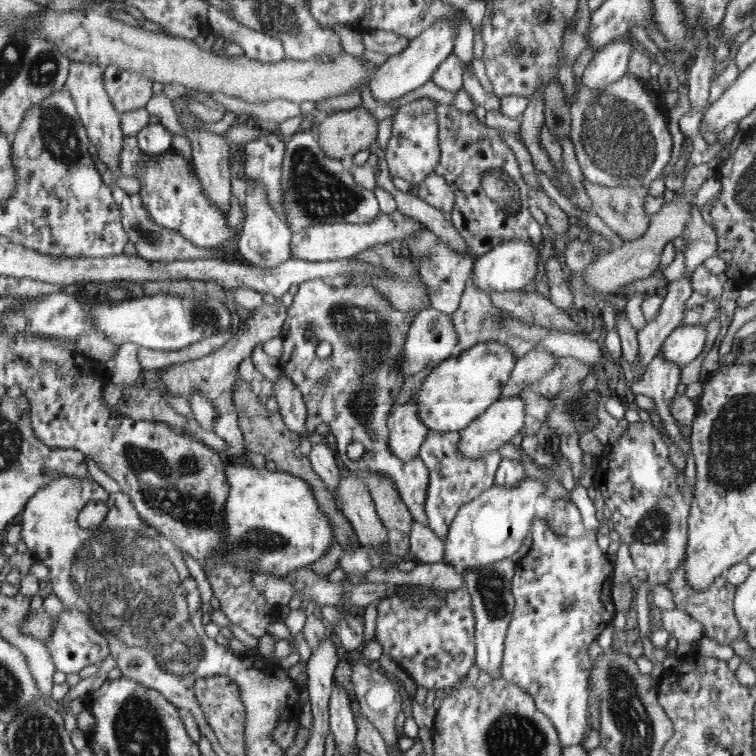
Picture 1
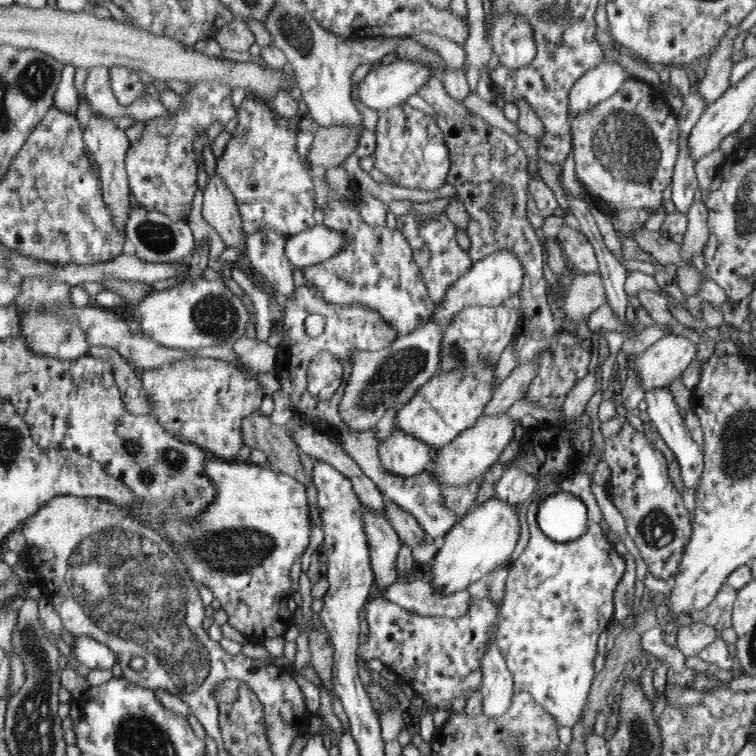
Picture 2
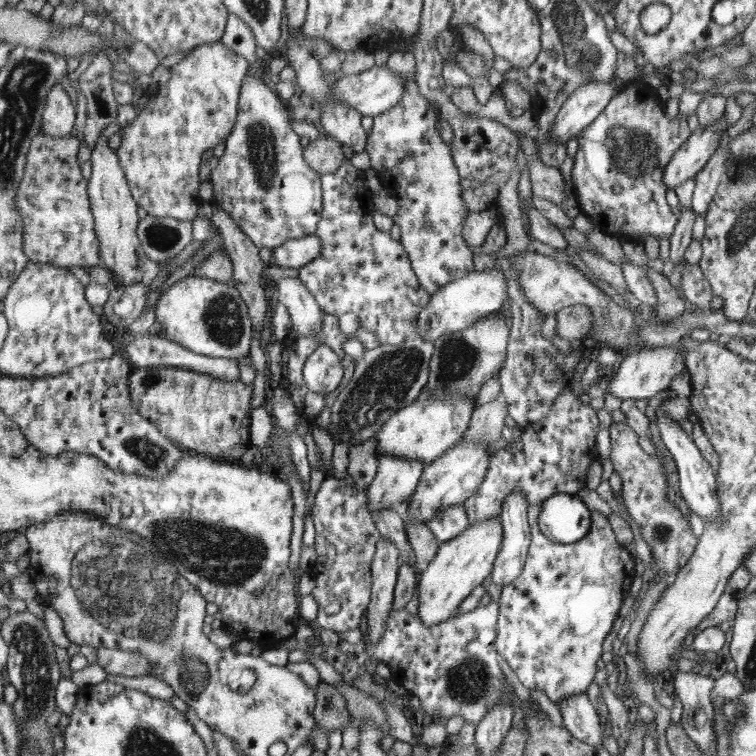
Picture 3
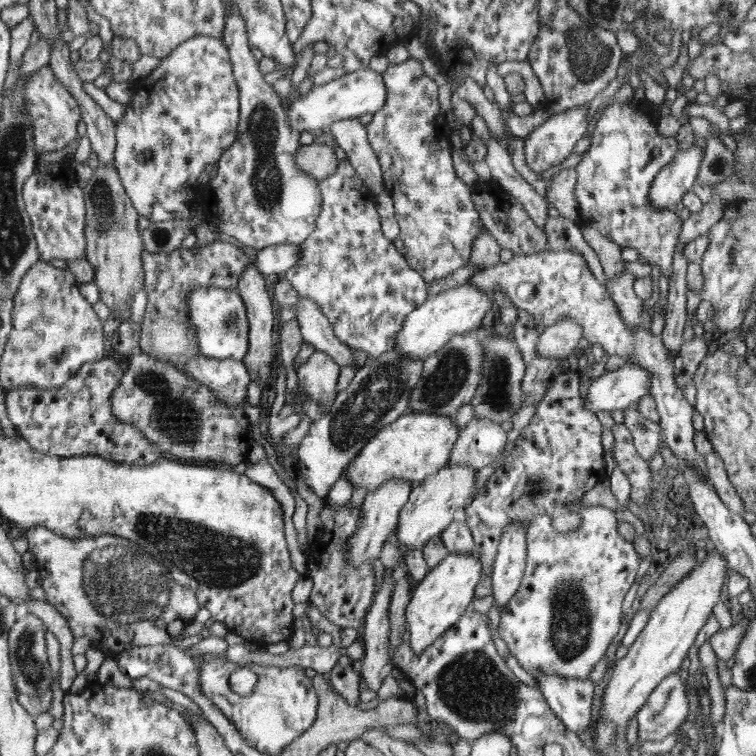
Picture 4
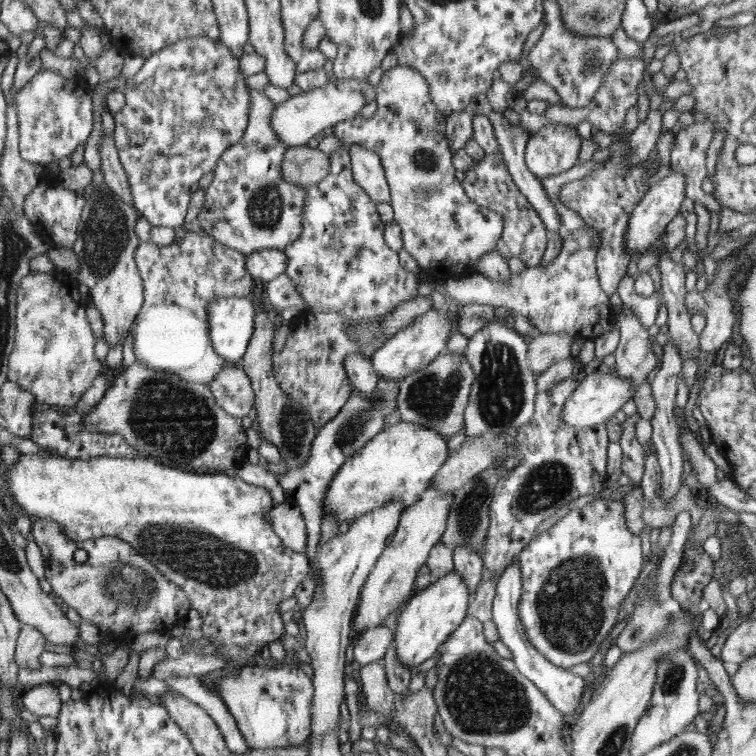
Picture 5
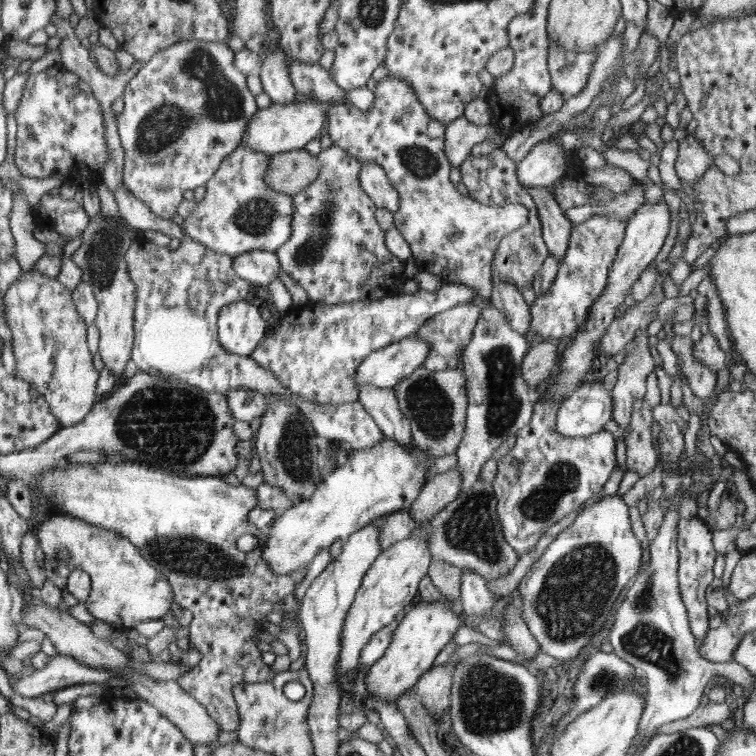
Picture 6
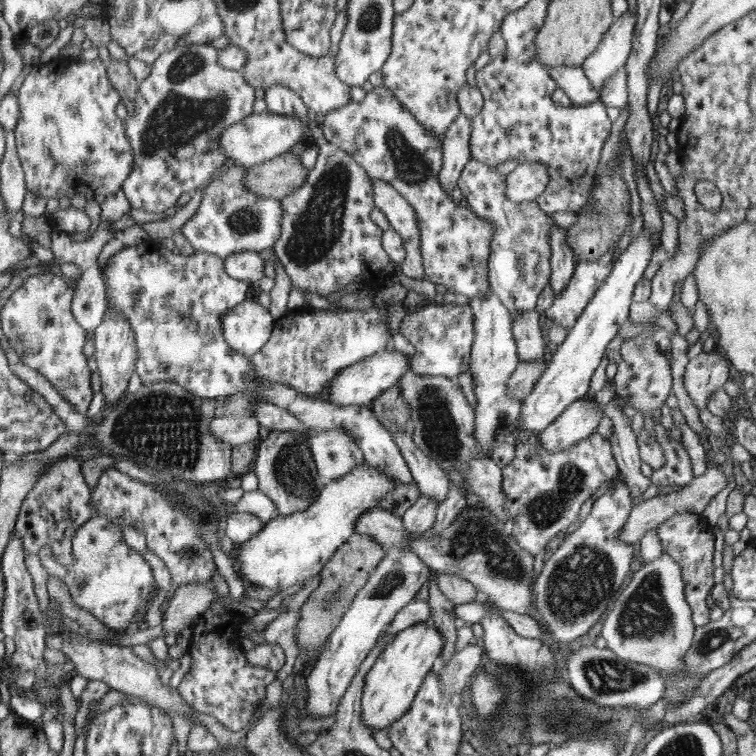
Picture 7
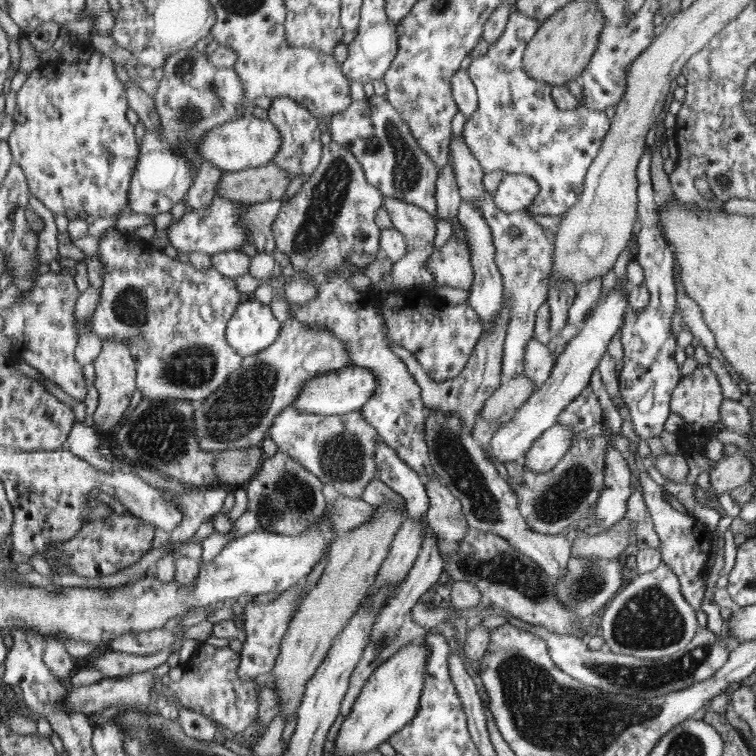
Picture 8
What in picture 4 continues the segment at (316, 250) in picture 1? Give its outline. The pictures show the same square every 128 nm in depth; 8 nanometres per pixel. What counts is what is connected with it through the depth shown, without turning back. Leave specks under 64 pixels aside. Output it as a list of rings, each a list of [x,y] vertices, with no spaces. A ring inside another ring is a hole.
[[[296,244],[273,245],[260,249],[256,254],[256,269],[262,277],[282,276],[290,268],[298,264],[301,258],[301,249]]]

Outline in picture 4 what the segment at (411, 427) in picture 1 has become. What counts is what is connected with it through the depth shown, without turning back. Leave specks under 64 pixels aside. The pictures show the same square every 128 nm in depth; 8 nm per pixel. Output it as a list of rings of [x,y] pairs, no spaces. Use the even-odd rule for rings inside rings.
[[[386,480],[374,492],[368,492],[360,507],[360,519],[356,525],[356,533],[348,537],[348,547],[345,554],[347,560],[358,569],[362,564],[372,565],[380,558],[382,547],[390,534],[397,528],[402,507],[409,502],[412,486],[408,480]]]

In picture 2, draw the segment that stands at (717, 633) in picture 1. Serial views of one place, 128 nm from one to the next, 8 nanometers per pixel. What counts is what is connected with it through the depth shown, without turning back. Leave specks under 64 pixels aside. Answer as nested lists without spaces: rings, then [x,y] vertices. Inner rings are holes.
[[[725,583],[714,597],[713,602],[710,602],[708,607],[695,613],[696,620],[714,627],[719,633],[724,628],[732,626],[731,616],[733,604],[737,598],[736,594],[737,590]]]

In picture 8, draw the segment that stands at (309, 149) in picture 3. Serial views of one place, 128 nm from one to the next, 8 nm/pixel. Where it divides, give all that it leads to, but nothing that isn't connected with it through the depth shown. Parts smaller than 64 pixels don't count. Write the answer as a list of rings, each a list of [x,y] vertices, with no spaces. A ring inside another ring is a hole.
[[[270,162],[265,166],[224,173],[213,195],[226,196],[240,204],[265,203],[284,197],[291,180],[284,168]]]

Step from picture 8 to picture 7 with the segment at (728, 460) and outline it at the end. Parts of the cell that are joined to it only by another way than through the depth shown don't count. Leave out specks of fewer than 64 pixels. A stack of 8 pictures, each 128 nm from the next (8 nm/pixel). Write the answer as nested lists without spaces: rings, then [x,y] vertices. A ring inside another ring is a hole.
[[[720,466],[706,469],[704,474],[693,477],[693,479],[680,490],[667,495],[661,494],[638,503],[638,506],[632,508],[630,516],[626,519],[626,523],[624,523],[622,529],[618,531],[618,538],[620,538],[622,542],[626,542],[626,544],[634,544],[634,542],[638,542],[648,530],[656,528],[656,526],[662,524],[662,522],[676,513],[692,512],[700,514],[704,512],[704,508],[708,506],[710,499],[714,498],[720,490],[724,490],[726,486],[728,486],[728,478]]]

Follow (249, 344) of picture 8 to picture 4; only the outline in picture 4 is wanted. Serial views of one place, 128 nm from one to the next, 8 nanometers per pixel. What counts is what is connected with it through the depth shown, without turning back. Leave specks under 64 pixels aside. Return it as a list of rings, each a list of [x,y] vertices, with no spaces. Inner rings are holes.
[[[203,287],[189,296],[191,322],[195,325],[201,354],[206,358],[243,361],[247,352],[247,312],[236,290]]]

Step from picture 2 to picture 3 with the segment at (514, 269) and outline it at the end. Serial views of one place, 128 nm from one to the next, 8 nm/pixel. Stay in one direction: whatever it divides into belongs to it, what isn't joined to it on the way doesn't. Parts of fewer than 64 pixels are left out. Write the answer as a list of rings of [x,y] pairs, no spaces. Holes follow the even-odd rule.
[[[500,270],[470,272],[470,275],[455,279],[452,283],[434,294],[428,307],[420,313],[417,320],[417,333],[424,341],[434,343],[442,337],[454,332],[471,328],[478,320],[486,318],[494,312],[505,308],[507,287]]]

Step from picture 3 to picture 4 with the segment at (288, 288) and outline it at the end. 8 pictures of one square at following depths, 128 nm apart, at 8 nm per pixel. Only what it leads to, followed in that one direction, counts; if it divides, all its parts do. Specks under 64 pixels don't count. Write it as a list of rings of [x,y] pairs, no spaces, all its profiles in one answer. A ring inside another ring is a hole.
[[[299,296],[299,304],[294,309],[304,342],[314,349],[326,352],[338,366],[354,366],[354,354],[334,334],[328,318],[321,314],[313,301]]]

